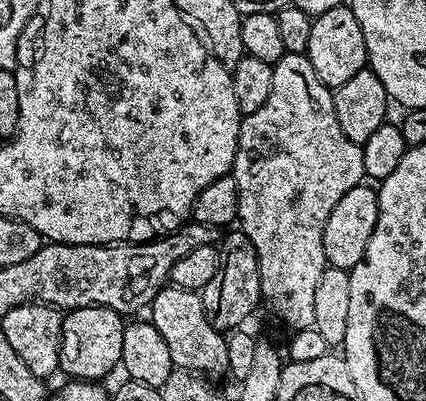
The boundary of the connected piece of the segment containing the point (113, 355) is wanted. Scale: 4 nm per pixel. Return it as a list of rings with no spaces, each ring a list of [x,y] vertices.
[[[90,305],[70,310],[63,318],[63,334],[59,348],[59,368],[68,378],[76,381],[102,382],[106,373],[111,373],[121,362],[121,339],[125,328],[124,314],[113,311],[104,305]]]

